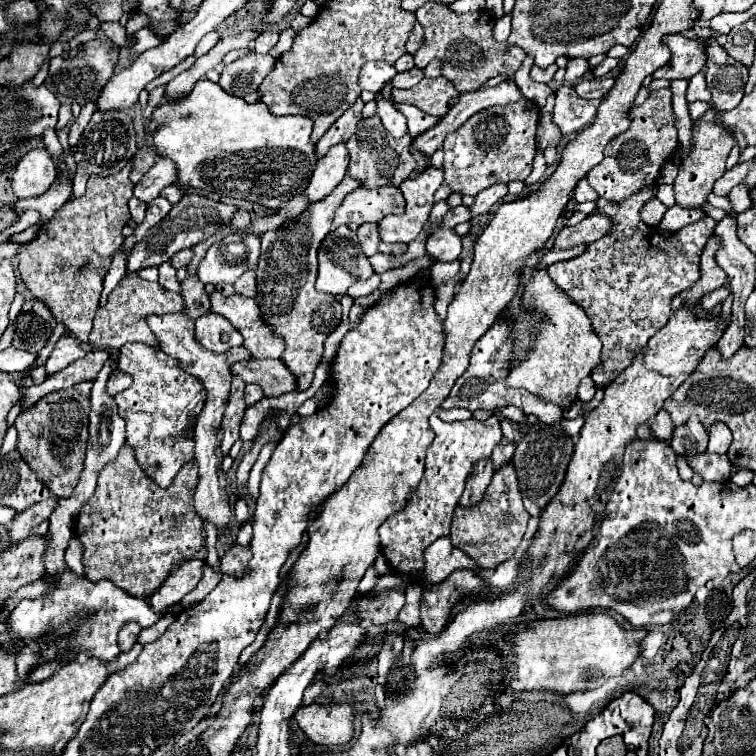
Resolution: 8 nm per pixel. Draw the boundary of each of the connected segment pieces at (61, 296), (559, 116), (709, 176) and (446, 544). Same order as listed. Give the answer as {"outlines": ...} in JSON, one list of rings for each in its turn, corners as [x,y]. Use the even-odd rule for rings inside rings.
{"outlines":[[[[131,163],[117,175],[99,177],[91,175],[87,193],[69,199],[55,215],[43,223],[37,237],[19,249],[19,273],[27,289],[43,301],[53,317],[61,321],[79,341],[87,343],[91,323],[99,307],[103,291],[103,277],[111,265],[113,253],[125,241],[121,229],[129,221],[127,201],[133,197],[133,183],[129,179]]],[[[561,85],[557,89],[553,119],[561,127],[561,133],[575,133],[583,129],[597,113],[601,99],[581,99],[573,85]]],[[[695,121],[693,123],[693,147],[691,153],[681,161],[679,173],[673,181],[673,191],[675,191],[675,201],[679,207],[699,207],[705,203],[707,195],[713,189],[713,183],[725,173],[725,161],[733,149],[735,141],[733,137],[719,125],[709,123],[709,121]]],[[[439,537],[427,551],[425,551],[425,571],[421,573],[423,583],[439,583],[447,575],[451,575],[457,569],[479,569],[475,561],[471,561],[463,551],[457,551],[457,547],[451,545],[449,537]]]]}

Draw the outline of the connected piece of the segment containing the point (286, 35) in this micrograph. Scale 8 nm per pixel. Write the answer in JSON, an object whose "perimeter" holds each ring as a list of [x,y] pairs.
{"perimeter":[[[289,27],[289,29],[285,29],[283,33],[281,33],[281,37],[279,37],[279,41],[277,41],[277,45],[269,51],[275,59],[281,55],[281,53],[285,53],[285,51],[289,51],[289,47],[291,47],[291,43],[293,43],[293,37],[295,37],[295,31]]]}

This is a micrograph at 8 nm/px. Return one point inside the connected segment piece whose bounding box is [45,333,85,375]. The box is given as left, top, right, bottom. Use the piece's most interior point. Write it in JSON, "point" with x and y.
{"point":[67,350]}

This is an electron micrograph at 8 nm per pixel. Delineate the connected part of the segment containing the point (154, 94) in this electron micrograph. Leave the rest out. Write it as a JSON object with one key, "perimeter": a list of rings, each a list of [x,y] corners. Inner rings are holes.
{"perimeter":[[[160,86],[149,93],[147,108],[144,112],[144,118],[150,119],[152,112],[163,102],[165,86]]]}

